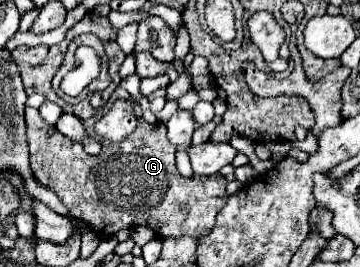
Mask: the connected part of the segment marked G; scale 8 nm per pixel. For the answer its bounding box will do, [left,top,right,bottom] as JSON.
[25,87,227,239]

